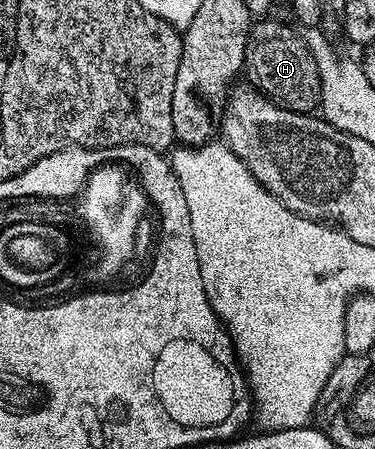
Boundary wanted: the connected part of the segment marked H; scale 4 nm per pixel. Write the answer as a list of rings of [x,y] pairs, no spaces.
[[[269,18],[258,19],[261,21],[258,24],[256,21],[249,29],[244,75],[249,75],[259,91],[280,108],[286,108],[288,112],[316,113],[321,102],[319,66],[315,66],[315,58],[305,45],[304,35],[296,27],[288,28],[277,20],[265,19]]]

